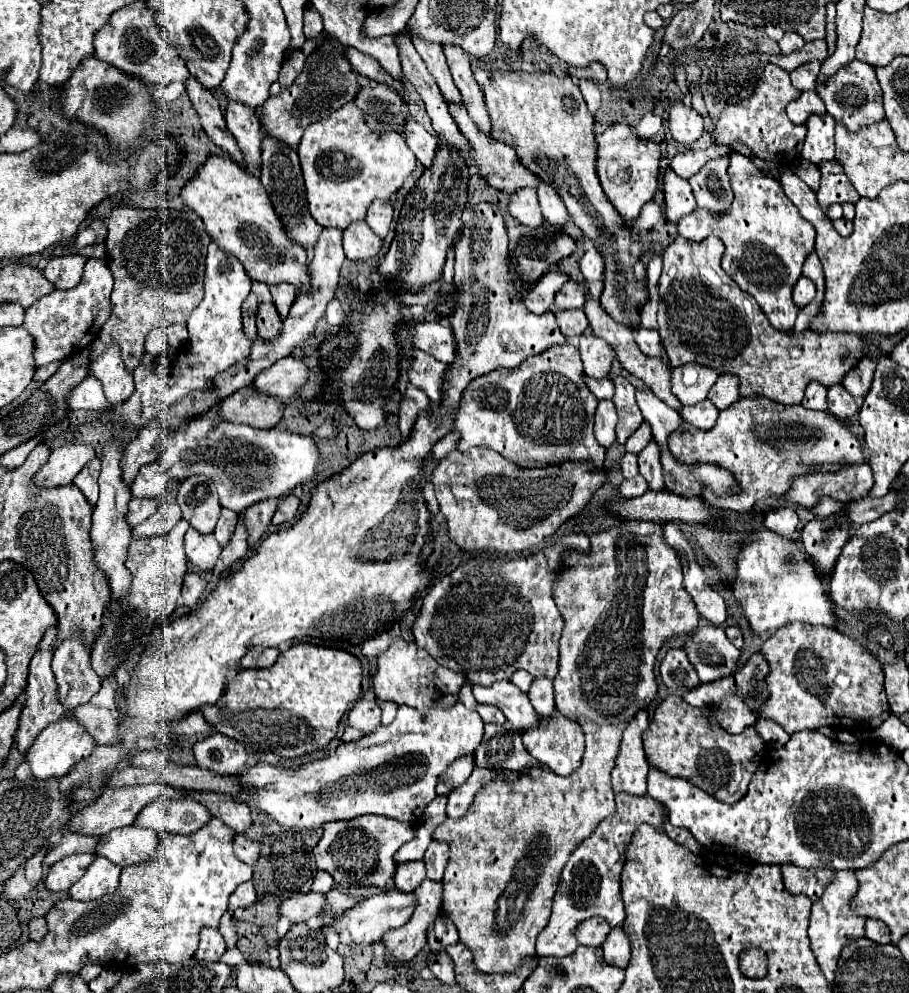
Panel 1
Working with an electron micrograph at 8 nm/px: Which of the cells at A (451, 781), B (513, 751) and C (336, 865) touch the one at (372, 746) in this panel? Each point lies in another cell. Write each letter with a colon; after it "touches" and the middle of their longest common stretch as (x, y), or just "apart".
A: touches (447, 767)
B: touches (481, 740)
C: touches (371, 814)

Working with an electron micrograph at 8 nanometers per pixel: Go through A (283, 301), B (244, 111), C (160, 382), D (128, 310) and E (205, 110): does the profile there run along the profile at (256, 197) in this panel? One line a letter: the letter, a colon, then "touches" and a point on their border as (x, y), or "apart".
A: touches (286, 283)
B: touches (251, 173)
C: touches (235, 257)
D: touches (203, 224)
E: touches (234, 161)

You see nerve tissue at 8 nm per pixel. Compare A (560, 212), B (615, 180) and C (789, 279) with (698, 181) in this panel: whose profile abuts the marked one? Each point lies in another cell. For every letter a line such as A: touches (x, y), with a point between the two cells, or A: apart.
A: apart
B: apart
C: touches (731, 191)

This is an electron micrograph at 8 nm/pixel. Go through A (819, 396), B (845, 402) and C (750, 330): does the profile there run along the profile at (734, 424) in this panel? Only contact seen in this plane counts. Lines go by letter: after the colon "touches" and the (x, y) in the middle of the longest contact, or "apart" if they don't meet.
A: touches (812, 409)
B: touches (836, 415)
C: touches (771, 399)

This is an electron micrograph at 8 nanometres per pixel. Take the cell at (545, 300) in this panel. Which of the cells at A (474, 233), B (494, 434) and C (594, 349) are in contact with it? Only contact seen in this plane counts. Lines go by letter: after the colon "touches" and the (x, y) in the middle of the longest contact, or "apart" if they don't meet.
A: touches (531, 311)
B: apart
C: apart

